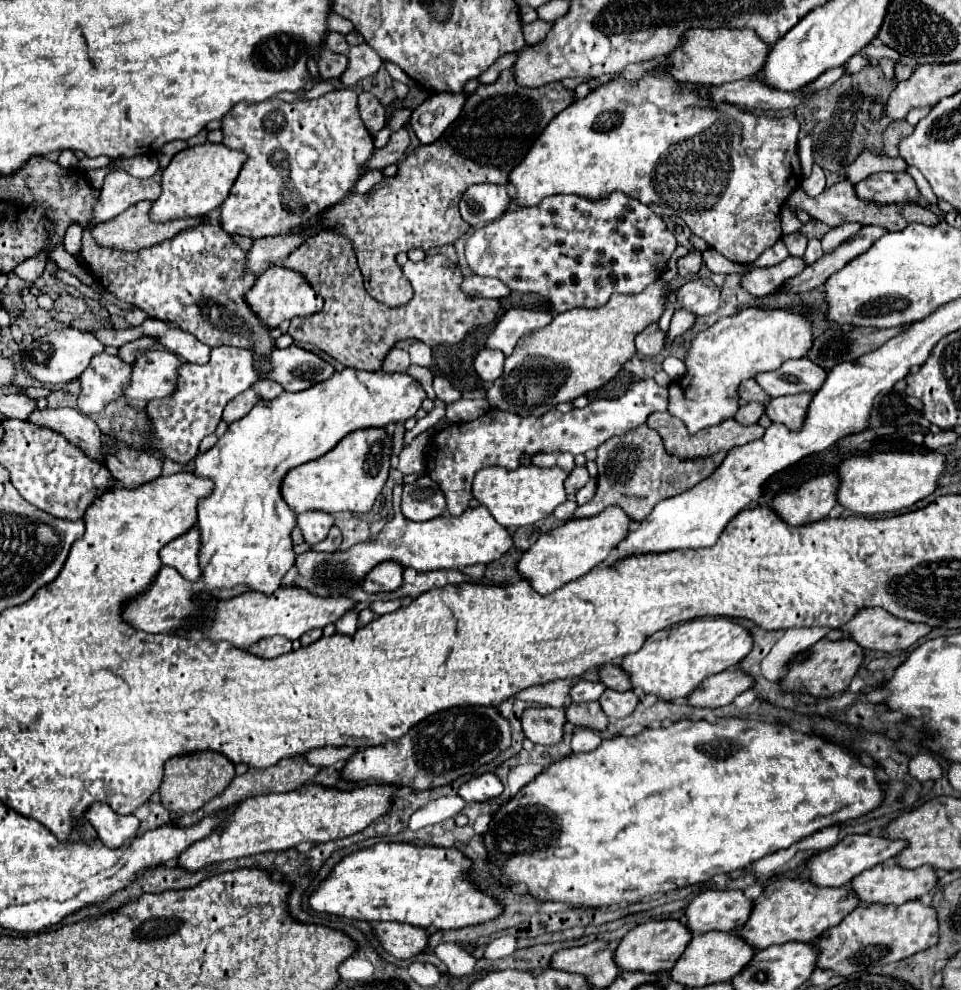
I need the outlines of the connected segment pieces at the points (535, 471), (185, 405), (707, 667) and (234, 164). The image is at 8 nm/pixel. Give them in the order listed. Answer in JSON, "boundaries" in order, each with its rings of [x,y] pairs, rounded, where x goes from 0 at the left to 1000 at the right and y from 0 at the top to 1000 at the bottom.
{"boundaries":[[[[541,470],[535,476],[529,476],[524,472],[506,472],[495,478],[491,498],[502,510],[508,512],[510,520],[522,532],[543,532],[572,522],[576,514],[589,506],[589,496],[587,496],[589,482],[591,476],[587,476],[581,470],[572,474]]],[[[225,351],[221,353],[219,365],[214,369],[191,367],[185,373],[183,393],[177,401],[160,403],[154,407],[154,417],[162,431],[162,452],[185,468],[196,468],[206,460],[208,445],[223,437],[231,425],[231,415],[237,405],[248,397],[256,395],[264,387],[262,357],[246,351]]],[[[751,623],[722,625],[681,639],[664,660],[658,660],[647,668],[647,676],[656,680],[660,694],[678,700],[685,706],[701,708],[714,706],[733,686],[766,674],[776,660],[780,660],[780,637],[774,631]]],[[[231,144],[202,146],[183,155],[177,167],[169,173],[169,197],[160,203],[160,209],[156,213],[158,223],[169,225],[189,219],[212,219],[219,213],[227,211],[235,203],[254,165],[256,155],[243,153]]]]}

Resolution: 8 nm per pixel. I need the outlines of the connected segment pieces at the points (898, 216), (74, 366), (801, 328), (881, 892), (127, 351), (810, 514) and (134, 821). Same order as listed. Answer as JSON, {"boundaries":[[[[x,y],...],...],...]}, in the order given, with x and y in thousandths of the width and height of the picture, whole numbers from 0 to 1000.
{"boundaries":[[[[874,183],[866,189],[860,189],[849,201],[839,199],[839,195],[835,191],[828,191],[822,199],[820,199],[820,207],[830,211],[841,213],[843,219],[853,221],[855,225],[864,227],[864,229],[872,229],[880,223],[893,223],[897,227],[916,227],[922,229],[926,233],[939,233],[943,227],[947,225],[961,225],[961,227],[974,227],[976,221],[970,213],[966,213],[964,209],[957,207],[909,207],[907,203],[897,203],[891,199],[889,195],[889,187],[884,183]]],[[[67,330],[62,334],[54,334],[50,338],[40,340],[37,344],[33,344],[27,351],[27,355],[23,357],[21,367],[40,385],[62,389],[62,387],[77,385],[89,373],[89,369],[94,369],[94,361],[98,361],[102,357],[108,357],[108,353],[110,351],[106,348],[106,344],[100,344],[98,336],[77,332],[77,330]]],[[[789,310],[789,312],[776,312],[776,314],[762,318],[762,320],[753,320],[749,324],[745,324],[741,330],[728,334],[724,338],[724,342],[720,344],[716,361],[712,365],[714,379],[706,387],[699,387],[695,391],[697,393],[695,417],[710,423],[718,437],[733,433],[735,429],[745,429],[753,423],[760,423],[768,415],[770,401],[768,401],[766,393],[768,393],[770,385],[780,383],[780,381],[785,381],[785,377],[791,377],[791,375],[805,375],[820,363],[839,361],[845,344],[847,344],[845,322],[835,316],[822,314],[822,312],[793,312],[793,310]]],[[[918,872],[918,874],[912,874],[912,876],[895,882],[893,886],[889,886],[887,898],[891,900],[891,904],[899,912],[939,914],[943,910],[957,908],[959,904],[964,904],[966,900],[970,900],[970,896],[974,896],[974,892],[976,892],[974,878],[968,878],[966,874],[955,876],[955,878],[939,878],[934,872]]],[[[144,342],[144,344],[137,344],[135,348],[129,348],[127,353],[125,353],[125,357],[123,357],[123,361],[125,363],[129,363],[131,367],[139,367],[139,363],[144,361],[144,357],[148,357],[148,355],[152,355],[154,351],[158,351],[160,348],[160,344],[158,342]]],[[[868,478],[847,482],[826,498],[814,498],[803,506],[803,514],[822,530],[860,524],[868,510],[872,510],[868,506]]],[[[110,811],[96,813],[89,819],[89,829],[100,837],[104,849],[112,856],[125,856],[135,849],[146,833],[142,823],[121,823]]]]}

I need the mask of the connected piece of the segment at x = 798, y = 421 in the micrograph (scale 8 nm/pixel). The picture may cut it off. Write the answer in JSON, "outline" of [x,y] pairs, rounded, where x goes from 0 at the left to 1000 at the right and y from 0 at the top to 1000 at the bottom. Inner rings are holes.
{"outline":[[[830,397],[830,399],[807,401],[799,407],[797,419],[805,427],[814,427],[822,433],[832,433],[845,401],[847,401],[847,397]]]}

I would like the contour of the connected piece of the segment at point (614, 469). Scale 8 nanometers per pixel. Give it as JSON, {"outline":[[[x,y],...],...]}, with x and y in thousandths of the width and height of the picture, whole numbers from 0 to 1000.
{"outline":[[[672,427],[664,429],[664,433],[658,433],[647,441],[637,441],[622,452],[622,496],[614,508],[599,514],[599,522],[614,522],[635,510],[643,510],[660,528],[666,528],[672,520],[676,520],[683,508],[720,494],[724,488],[743,478],[753,462],[755,456],[747,456],[739,462],[708,464],[706,460],[699,460],[691,454],[689,443],[681,433],[676,433]]]}

